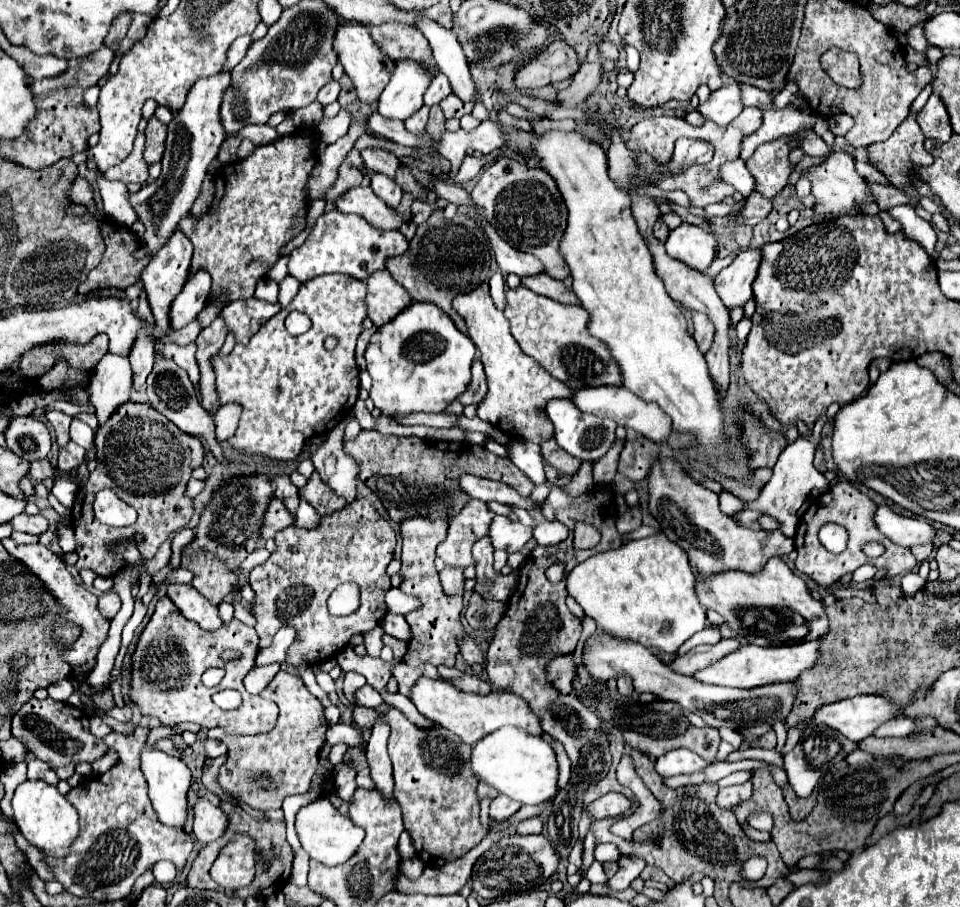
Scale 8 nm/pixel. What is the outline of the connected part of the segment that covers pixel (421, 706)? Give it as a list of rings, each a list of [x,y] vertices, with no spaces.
[[[422,676],[410,690],[412,704],[418,708],[420,714],[424,714],[426,718],[434,720],[438,726],[454,732],[456,736],[460,736],[466,744],[474,744],[480,738],[484,738],[486,734],[498,730],[500,726],[506,724],[514,724],[520,730],[526,730],[534,736],[542,734],[540,722],[538,718],[530,712],[530,708],[526,706],[526,702],[520,696],[514,696],[510,692],[490,692],[488,696],[478,696],[478,694],[466,694],[458,688],[454,688],[450,682],[446,682],[444,678],[426,678]]]

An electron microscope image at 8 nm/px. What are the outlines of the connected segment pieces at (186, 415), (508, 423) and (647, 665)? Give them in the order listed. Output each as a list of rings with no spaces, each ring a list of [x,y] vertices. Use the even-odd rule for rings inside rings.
[[[156,352],[156,360],[154,360],[154,370],[150,372],[148,380],[146,380],[148,388],[148,402],[152,408],[156,408],[160,414],[164,414],[172,424],[176,424],[182,432],[190,434],[190,436],[200,436],[210,444],[210,450],[214,457],[221,463],[226,462],[223,451],[215,438],[214,418],[210,412],[206,412],[196,396],[196,388],[194,384],[190,384],[190,378],[186,376],[186,372],[182,372],[182,368],[178,368],[178,364],[166,360],[160,352]]]
[[[480,284],[468,294],[454,298],[454,310],[466,320],[468,336],[480,350],[480,360],[484,364],[488,392],[478,402],[476,416],[484,422],[498,426],[510,438],[526,438],[532,442],[542,442],[552,436],[552,422],[538,414],[544,410],[550,398],[570,398],[570,388],[560,380],[552,378],[544,368],[530,356],[526,356],[514,336],[510,334],[510,324],[502,310],[496,308],[488,284]]]
[[[600,630],[594,636],[590,636],[584,646],[584,664],[594,680],[608,682],[612,678],[616,680],[620,676],[630,676],[632,686],[638,694],[650,692],[662,700],[678,702],[682,708],[698,714],[708,726],[714,726],[714,728],[730,726],[730,728],[738,730],[742,726],[762,726],[762,724],[772,726],[776,720],[786,724],[786,716],[790,714],[796,692],[798,692],[796,680],[792,680],[788,684],[766,684],[762,688],[748,688],[748,690],[702,684],[690,676],[672,672],[646,646],[618,640]]]

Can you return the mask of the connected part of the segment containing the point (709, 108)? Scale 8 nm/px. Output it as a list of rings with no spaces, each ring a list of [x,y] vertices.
[[[732,82],[728,86],[722,86],[720,90],[714,90],[706,104],[700,104],[696,108],[704,118],[714,120],[720,126],[730,124],[742,110],[742,98],[740,98],[740,84]]]

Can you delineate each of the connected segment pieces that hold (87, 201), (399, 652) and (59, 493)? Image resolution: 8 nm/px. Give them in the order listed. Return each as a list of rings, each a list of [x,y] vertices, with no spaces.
[[[78,176],[78,178],[74,180],[74,184],[72,184],[72,188],[70,188],[70,194],[68,194],[68,200],[72,200],[74,204],[86,206],[86,210],[92,212],[92,214],[98,212],[94,200],[92,200],[92,188],[90,188],[90,184],[88,184],[82,176]]]
[[[384,634],[382,640],[384,640],[386,646],[390,646],[394,650],[394,658],[398,658],[398,660],[404,658],[404,654],[406,654],[406,644],[404,642],[400,642],[400,640],[396,640],[396,638],[388,636],[388,634]]]
[[[56,480],[51,492],[62,505],[71,509],[78,492],[78,484],[72,484],[68,480]]]

